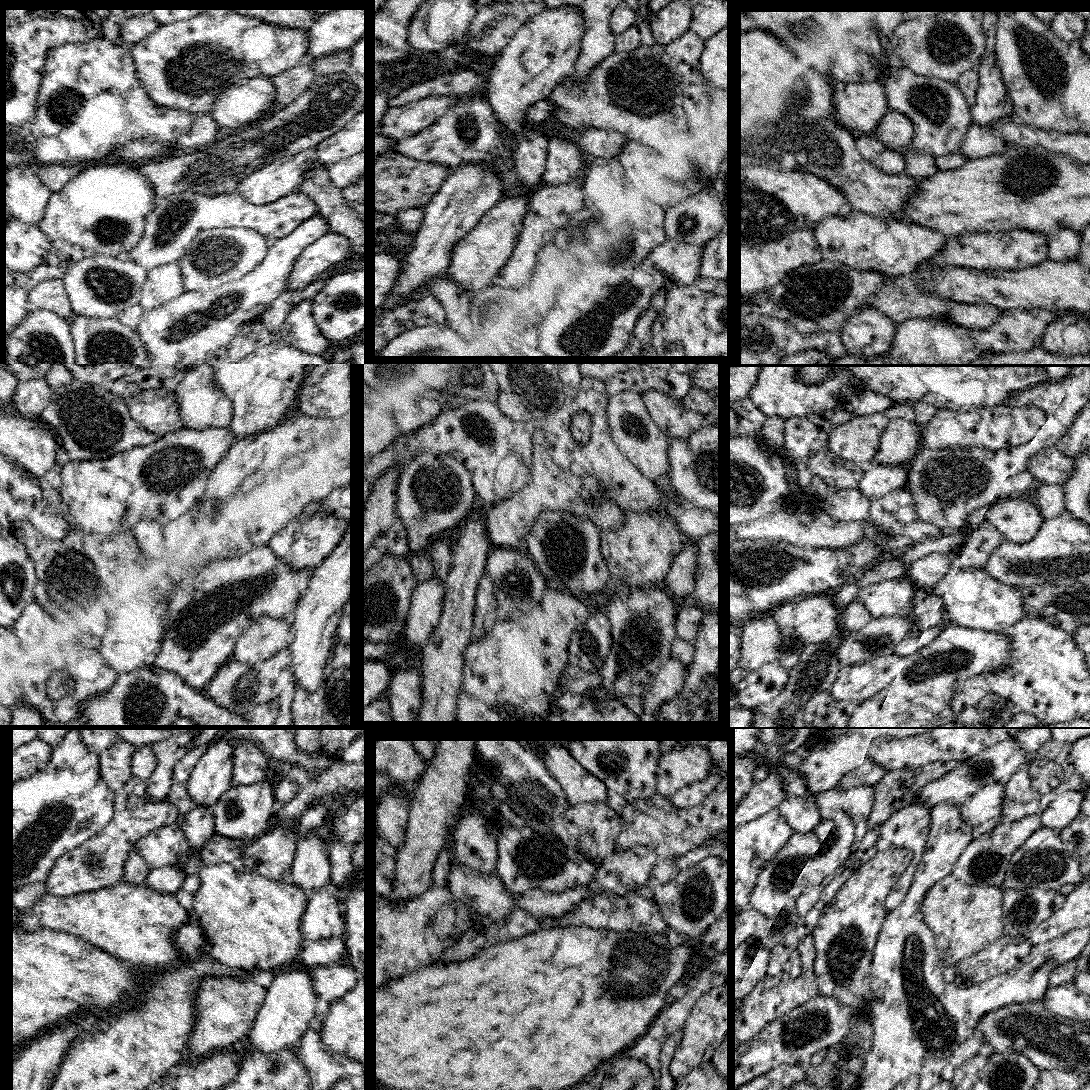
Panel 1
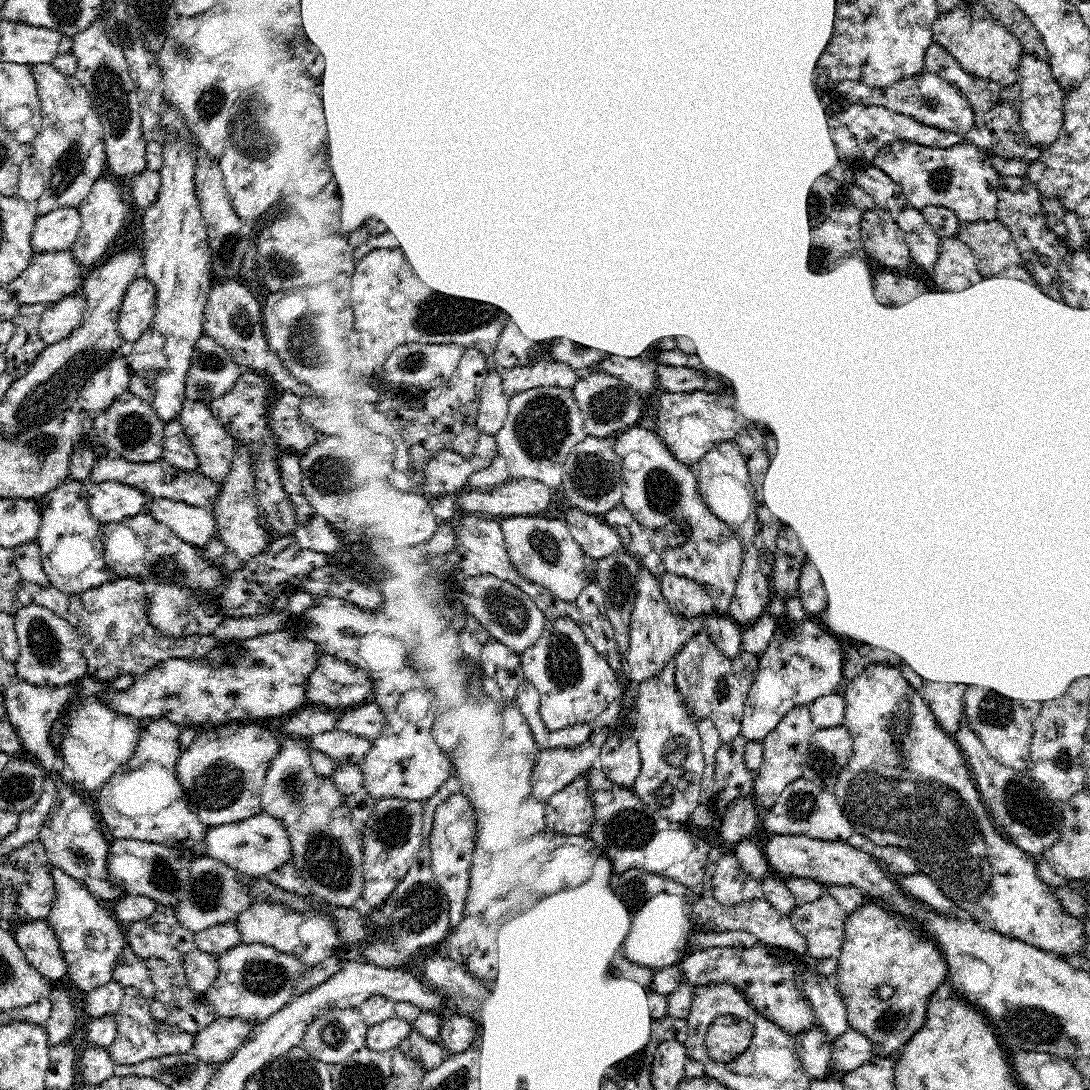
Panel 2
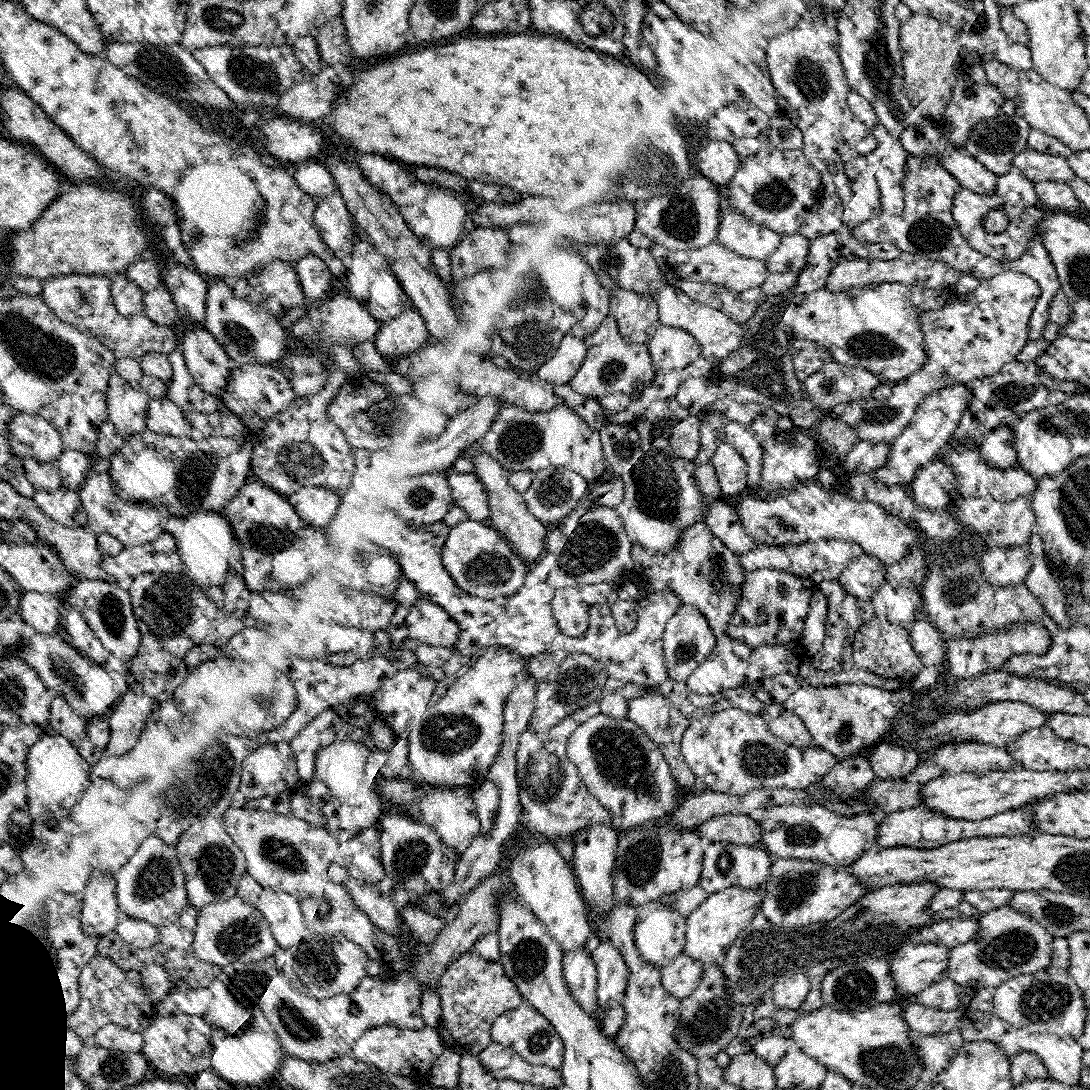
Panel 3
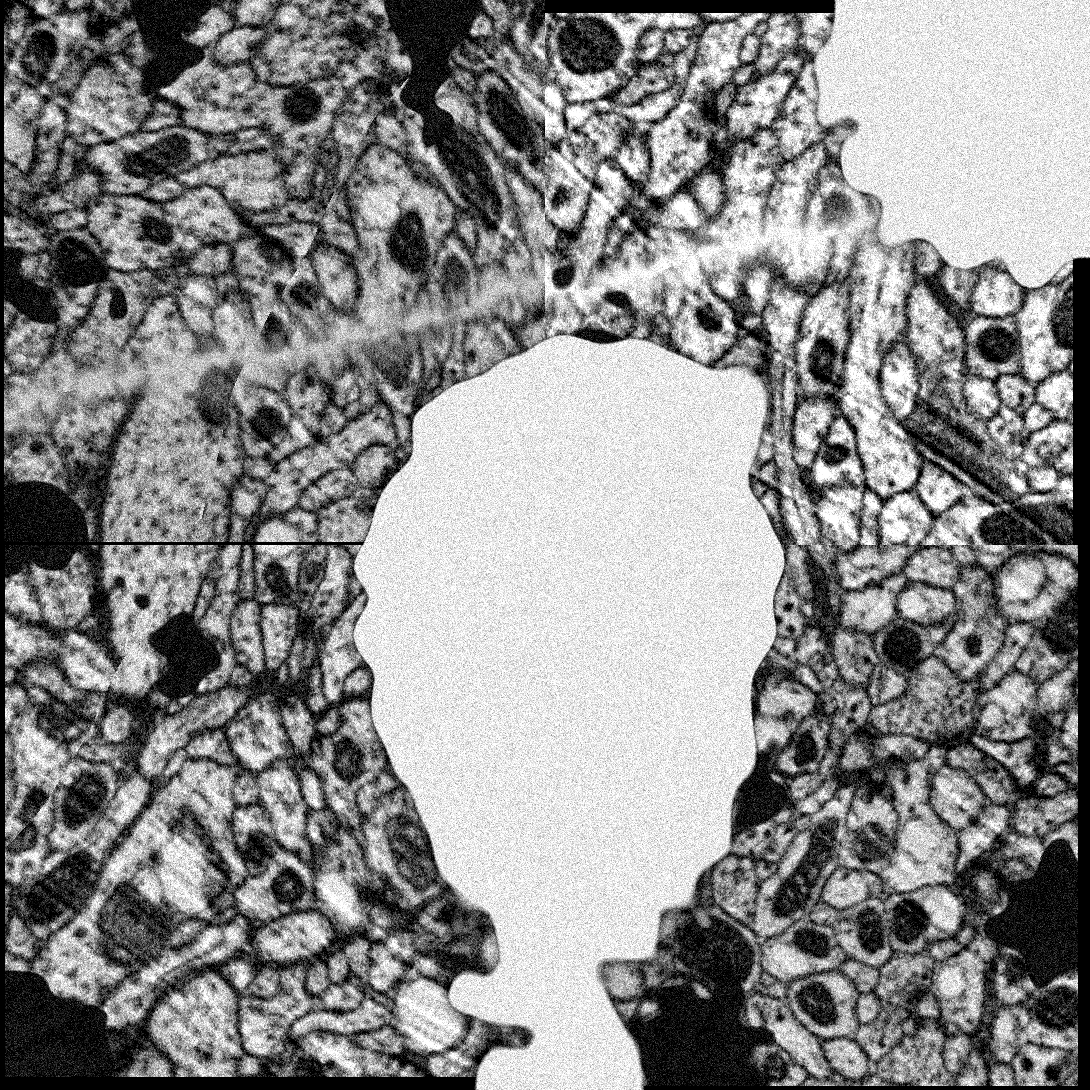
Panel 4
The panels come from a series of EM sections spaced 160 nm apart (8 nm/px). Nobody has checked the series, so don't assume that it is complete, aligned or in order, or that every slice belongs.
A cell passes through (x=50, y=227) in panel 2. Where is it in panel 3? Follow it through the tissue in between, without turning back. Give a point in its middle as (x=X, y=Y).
(x=917, y=965)

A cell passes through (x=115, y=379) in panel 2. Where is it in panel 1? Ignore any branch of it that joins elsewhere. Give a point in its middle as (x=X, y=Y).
(x=604, y=143)

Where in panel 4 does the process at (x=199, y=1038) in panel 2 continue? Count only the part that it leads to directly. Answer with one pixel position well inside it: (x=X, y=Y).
(x=848, y=1060)

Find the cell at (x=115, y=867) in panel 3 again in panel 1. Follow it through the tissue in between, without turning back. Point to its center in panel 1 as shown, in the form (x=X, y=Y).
(x=2, y=385)

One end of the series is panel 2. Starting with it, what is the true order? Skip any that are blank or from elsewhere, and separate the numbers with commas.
2, 4, 3, 1

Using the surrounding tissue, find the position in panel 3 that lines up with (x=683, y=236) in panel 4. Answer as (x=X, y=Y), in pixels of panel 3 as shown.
(x=921, y=656)

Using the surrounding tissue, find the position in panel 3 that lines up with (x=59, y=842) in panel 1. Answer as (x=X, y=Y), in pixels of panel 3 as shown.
(x=51, y=333)

